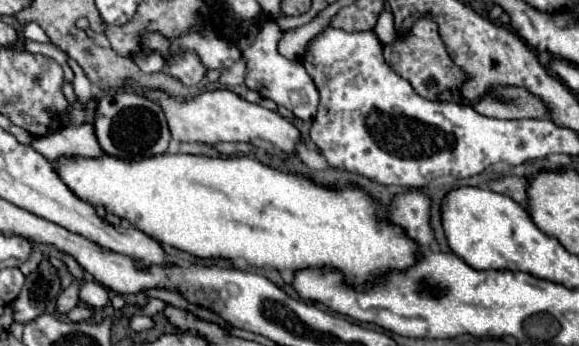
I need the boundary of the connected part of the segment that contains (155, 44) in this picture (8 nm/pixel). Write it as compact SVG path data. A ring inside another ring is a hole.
M150 33L150 35L146 35L146 37L142 39L142 45L144 45L144 49L160 51L160 53L164 53L164 55L170 53L170 51L168 51L170 41L168 41L164 35L158 35L158 33Z

